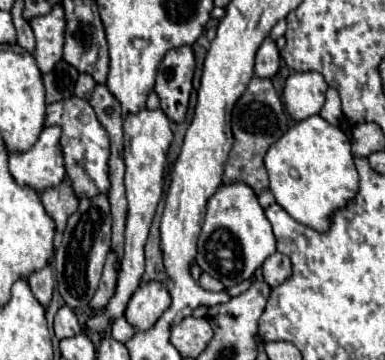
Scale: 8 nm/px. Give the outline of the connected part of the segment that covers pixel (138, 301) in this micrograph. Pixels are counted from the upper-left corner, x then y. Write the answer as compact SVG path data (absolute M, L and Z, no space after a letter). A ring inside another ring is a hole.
M161 281L141 283L139 289L133 293L131 301L125 309L125 319L137 329L147 331L155 325L161 313L169 307L171 295Z

